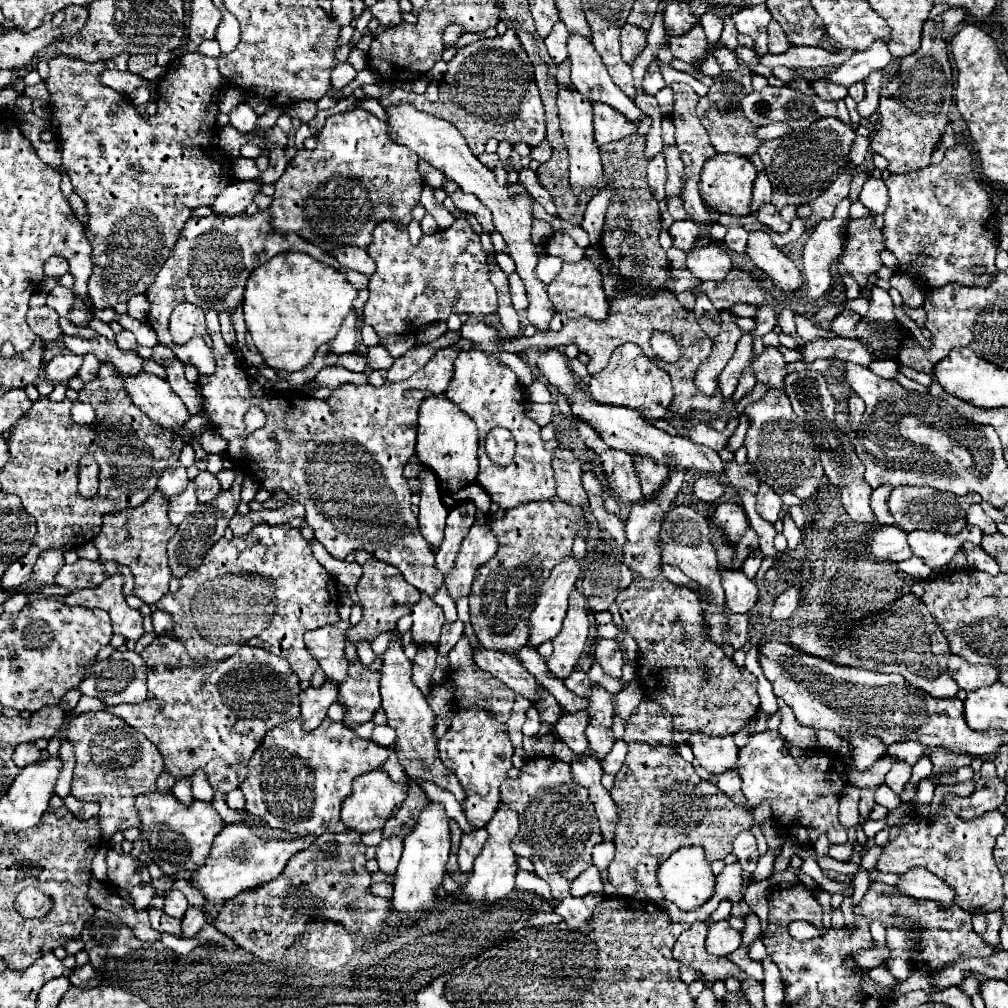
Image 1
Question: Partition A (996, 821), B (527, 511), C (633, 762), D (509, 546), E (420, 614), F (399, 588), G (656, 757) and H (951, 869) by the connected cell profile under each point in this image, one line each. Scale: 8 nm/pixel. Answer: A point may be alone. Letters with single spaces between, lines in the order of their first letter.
A H
B D
C G
E
F

